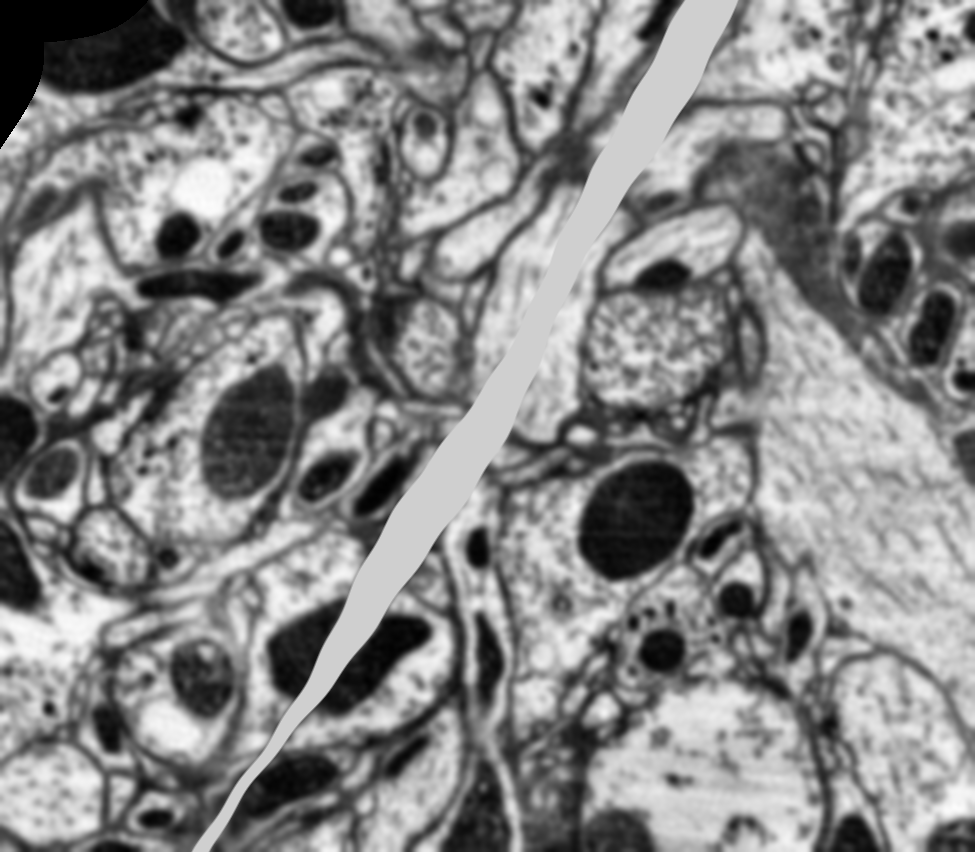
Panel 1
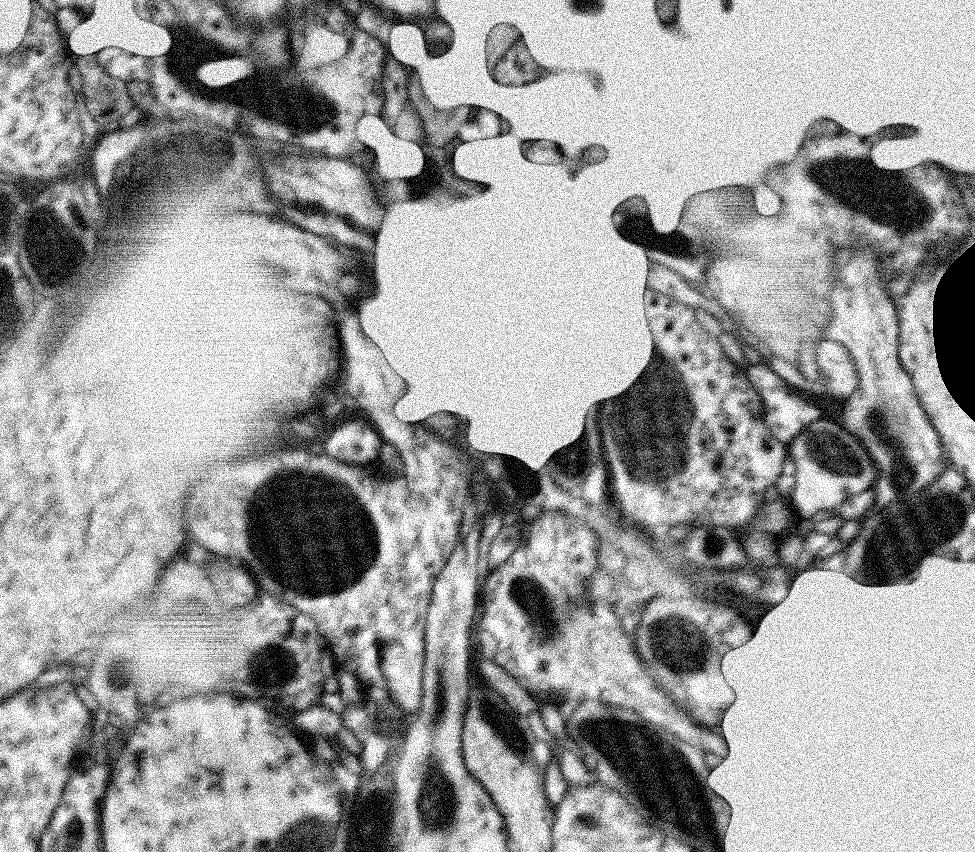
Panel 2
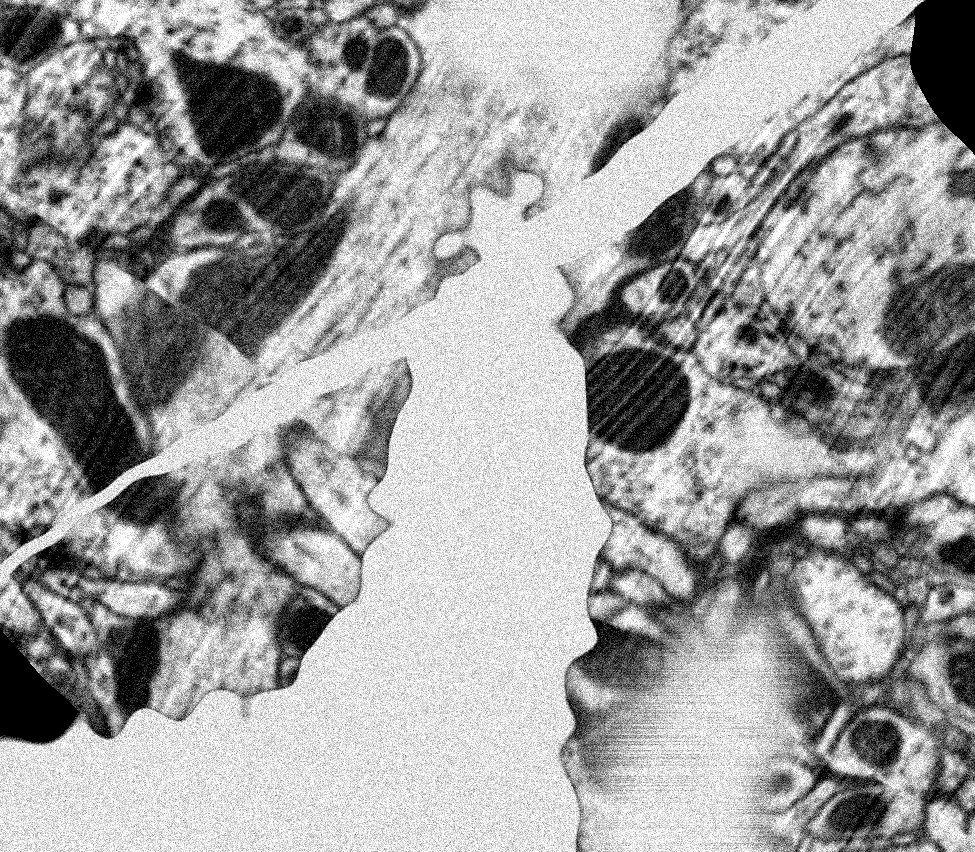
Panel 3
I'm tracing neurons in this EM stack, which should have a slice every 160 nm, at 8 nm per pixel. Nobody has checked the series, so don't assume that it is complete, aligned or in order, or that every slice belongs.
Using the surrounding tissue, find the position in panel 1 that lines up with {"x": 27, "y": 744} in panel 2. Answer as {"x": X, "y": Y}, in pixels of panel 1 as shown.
{"x": 894, "y": 729}

